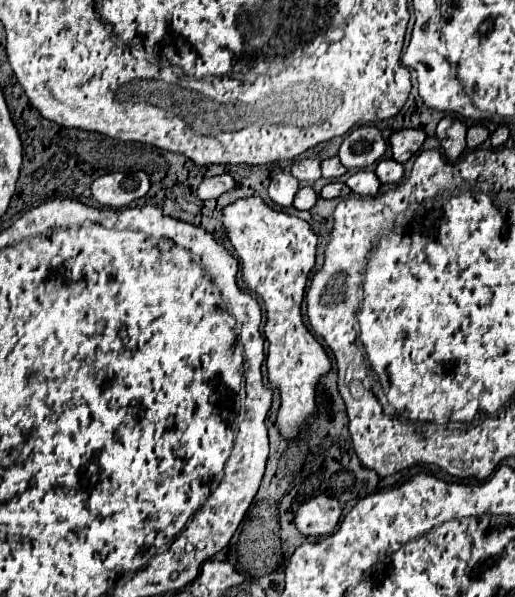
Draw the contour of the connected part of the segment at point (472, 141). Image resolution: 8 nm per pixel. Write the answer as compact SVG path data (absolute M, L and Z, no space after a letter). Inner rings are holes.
M474 124L472 128L468 128L468 148L474 150L476 146L480 146L486 138L490 136L488 128L484 124Z

